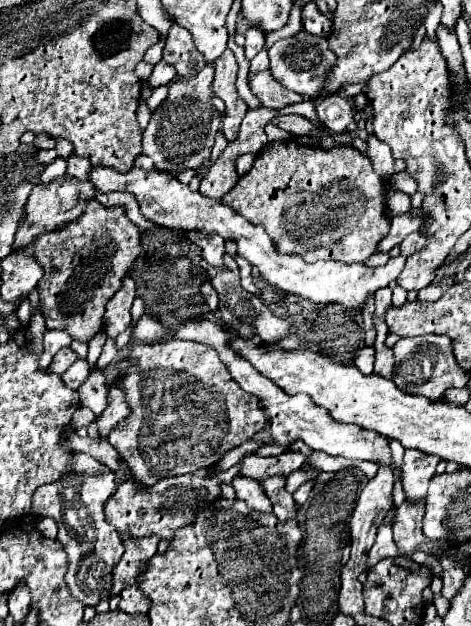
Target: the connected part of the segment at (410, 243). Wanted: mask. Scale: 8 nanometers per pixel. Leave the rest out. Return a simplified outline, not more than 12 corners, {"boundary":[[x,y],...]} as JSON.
{"boundary":[[413,232],[399,244],[411,256],[427,244],[427,236]]}

